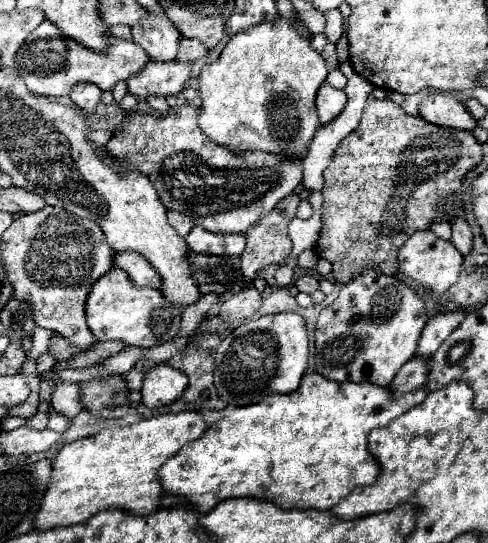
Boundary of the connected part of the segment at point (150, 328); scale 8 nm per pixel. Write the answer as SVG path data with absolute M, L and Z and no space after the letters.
M118 268L106 272L92 286L86 302L86 320L98 342L122 340L128 346L142 346L142 348L158 346L176 336L180 328L180 318L182 310L176 304L168 302L160 294L160 290L134 286L130 278Z

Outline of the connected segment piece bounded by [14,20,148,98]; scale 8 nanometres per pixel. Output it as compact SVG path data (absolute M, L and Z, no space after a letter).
M44 20L30 36L24 40L24 48L16 54L16 72L22 76L30 92L42 96L68 96L76 84L96 84L100 90L112 90L116 82L128 80L148 64L148 56L132 40L108 38L108 52L92 52L82 44L76 44L68 36L60 34L56 24Z

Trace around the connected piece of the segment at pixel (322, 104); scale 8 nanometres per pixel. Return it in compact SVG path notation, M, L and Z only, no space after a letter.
M328 82L320 86L316 96L316 108L322 124L330 124L346 106L346 94L342 90L332 88Z

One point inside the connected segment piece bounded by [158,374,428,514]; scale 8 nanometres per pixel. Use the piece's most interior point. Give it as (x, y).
(307, 449)

